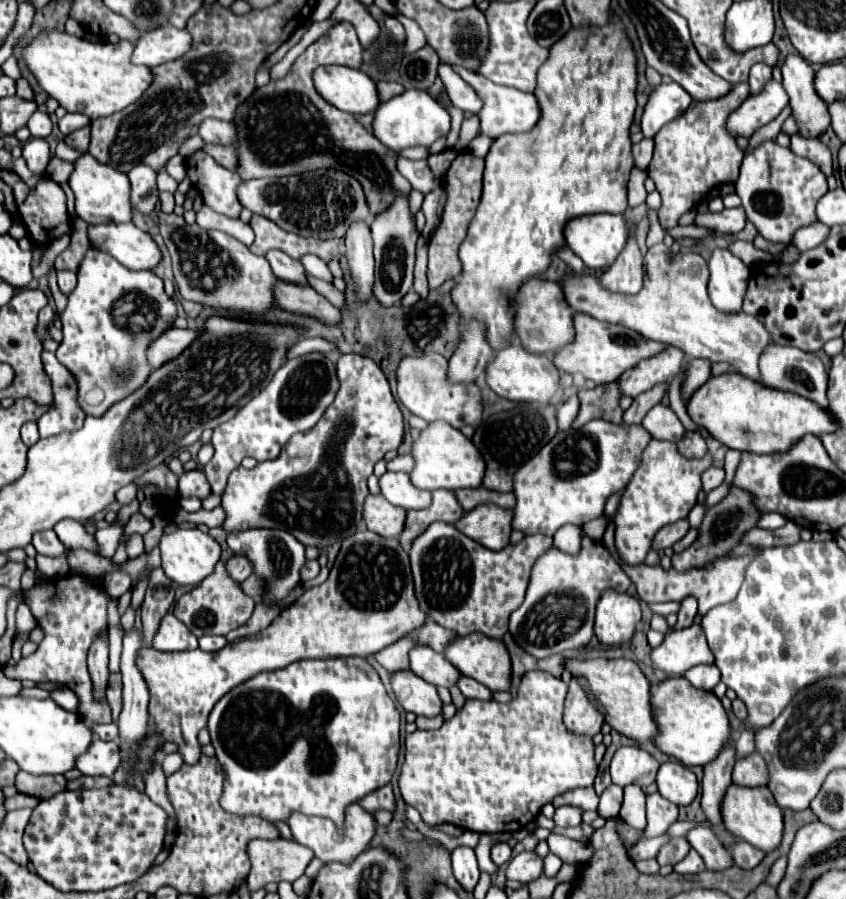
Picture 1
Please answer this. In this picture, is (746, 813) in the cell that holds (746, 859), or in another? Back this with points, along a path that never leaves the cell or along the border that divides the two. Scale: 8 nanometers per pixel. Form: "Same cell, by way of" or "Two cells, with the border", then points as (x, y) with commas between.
Two cells, with the border (736, 840), (748, 841), (749, 843), (751, 843), (751, 845), (754, 845), (756, 848), (762, 849), (766, 854)

